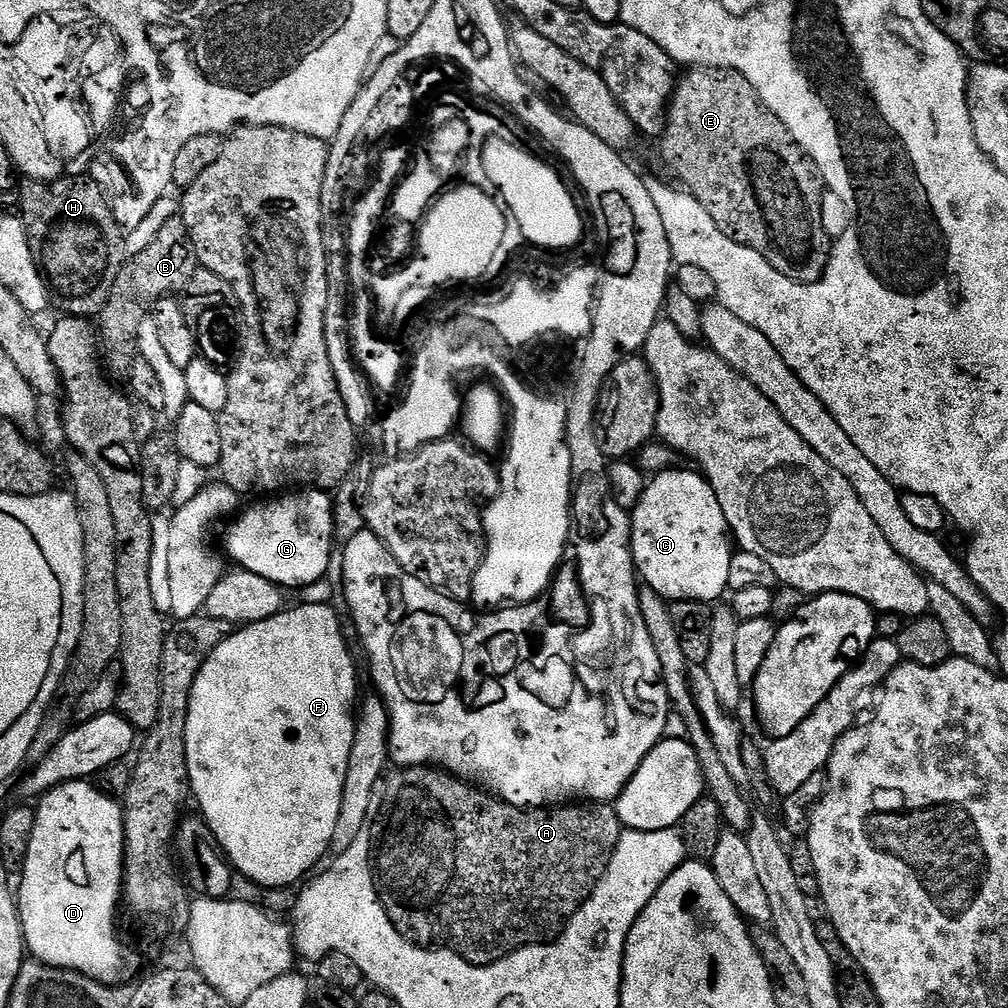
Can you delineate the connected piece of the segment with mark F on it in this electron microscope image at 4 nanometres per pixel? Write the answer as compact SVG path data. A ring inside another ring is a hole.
M300 604L297 608L288 606L262 622L237 627L232 635L226 637L214 650L214 654L210 654L210 658L196 675L190 698L190 710L186 718L186 762L190 792L194 800L200 803L199 815L208 825L223 855L236 871L254 883L264 888L299 885L313 871L311 868L324 855L329 855L334 838L334 825L338 823L338 810L342 810L350 746L354 746L357 718L354 709L357 704L356 668L352 665L352 656L348 653L348 644L344 641L343 630L340 629L340 620L336 617L335 610L328 604Z

